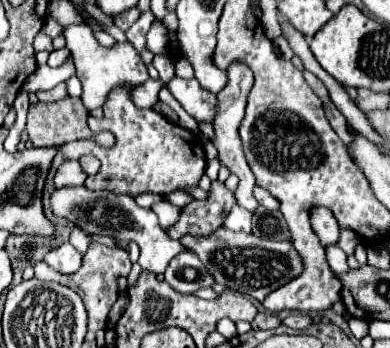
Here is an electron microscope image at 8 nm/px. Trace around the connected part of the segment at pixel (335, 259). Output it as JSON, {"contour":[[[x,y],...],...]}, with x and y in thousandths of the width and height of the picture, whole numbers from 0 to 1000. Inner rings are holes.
{"contour":[[[841,707],[836,730],[841,730],[841,759],[862,787],[882,787],[882,776],[897,776],[887,753],[887,730],[867,707]]]}

